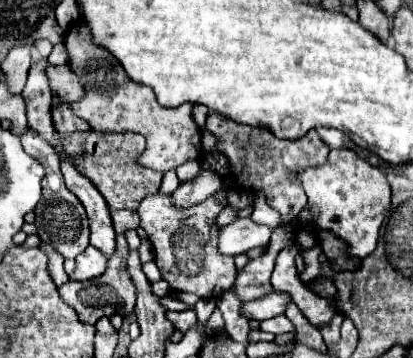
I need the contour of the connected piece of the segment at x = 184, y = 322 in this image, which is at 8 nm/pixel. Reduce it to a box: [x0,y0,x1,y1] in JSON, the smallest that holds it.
[168,309,196,331]

